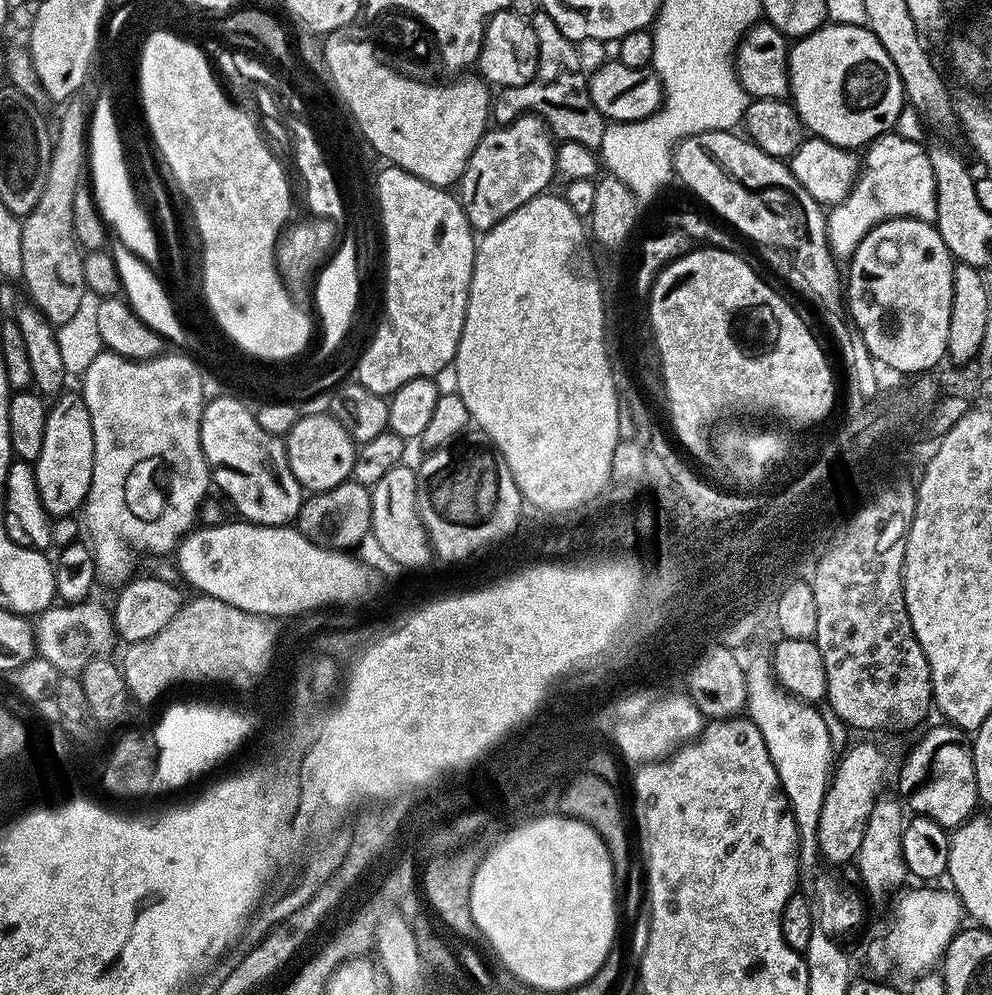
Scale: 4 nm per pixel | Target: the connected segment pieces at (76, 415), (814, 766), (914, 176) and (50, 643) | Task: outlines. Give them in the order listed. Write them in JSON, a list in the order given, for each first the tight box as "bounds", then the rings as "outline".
[{"bounds":[33,390,94,517],"outline":[[[71,390],[59,393],[49,405],[42,451],[33,463],[39,498],[50,517],[73,515],[83,507],[81,494],[90,488],[93,458],[94,438],[83,395]]]},{"bounds":[745,657,864,937],"outline":[[[767,657],[756,658],[745,667],[747,680],[747,717],[758,726],[766,742],[766,750],[770,753],[771,764],[778,771],[779,782],[792,808],[796,829],[799,832],[800,848],[797,852],[798,886],[811,906],[821,933],[827,937],[839,936],[858,927],[864,918],[864,902],[859,898],[857,890],[850,884],[841,884],[822,861],[817,846],[818,820],[821,817],[822,804],[828,791],[830,777],[834,768],[834,745],[829,733],[829,721],[815,709],[815,705],[789,696],[775,681],[771,663]]]},{"bounds":[826,132,937,259],"outline":[[[891,132],[884,133],[865,149],[857,180],[843,202],[833,205],[826,216],[828,244],[837,259],[849,259],[862,238],[874,226],[895,217],[914,217],[935,223],[937,190],[927,149],[919,141]]]},{"bounds":[31,601,116,675],"outline":[[[85,601],[53,604],[33,617],[31,625],[35,651],[39,657],[56,667],[60,674],[80,675],[89,660],[109,655],[116,643],[112,615],[107,607],[88,605]]]}]

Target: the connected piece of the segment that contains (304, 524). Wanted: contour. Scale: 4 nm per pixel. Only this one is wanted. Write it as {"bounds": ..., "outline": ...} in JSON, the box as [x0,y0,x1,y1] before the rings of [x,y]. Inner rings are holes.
{"bounds":[294,478,372,550],"outline":[[[351,478],[325,492],[311,493],[301,503],[294,527],[320,548],[356,550],[352,548],[358,547],[364,539],[367,541],[372,531],[371,496],[369,485]]]}

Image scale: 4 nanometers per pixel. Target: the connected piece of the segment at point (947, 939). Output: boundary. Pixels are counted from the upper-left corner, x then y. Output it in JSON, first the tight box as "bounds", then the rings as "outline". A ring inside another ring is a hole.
{"bounds":[868,886,965,978],"outline":[[[916,886],[913,892],[901,891],[892,904],[892,913],[888,916],[888,925],[884,933],[872,944],[868,952],[868,964],[873,968],[875,975],[884,978],[893,968],[907,978],[923,976],[933,971],[941,963],[946,949],[956,933],[961,931],[960,916],[965,915],[963,904],[959,896],[947,887]]]}

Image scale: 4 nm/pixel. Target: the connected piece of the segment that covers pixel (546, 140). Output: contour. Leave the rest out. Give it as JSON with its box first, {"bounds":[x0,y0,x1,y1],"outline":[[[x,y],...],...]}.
{"bounds":[458,114,556,234],"outline":[[[521,114],[509,119],[501,128],[489,127],[477,142],[458,181],[458,199],[470,226],[483,234],[498,226],[514,210],[526,206],[535,196],[545,195],[547,186],[556,176],[556,144],[543,119],[535,114]]]}

